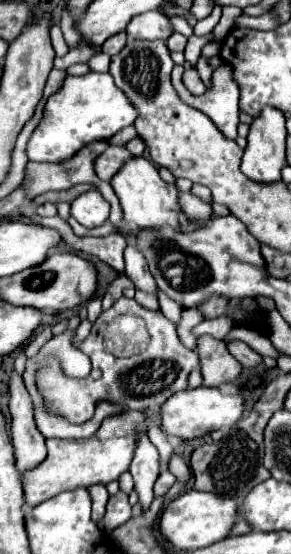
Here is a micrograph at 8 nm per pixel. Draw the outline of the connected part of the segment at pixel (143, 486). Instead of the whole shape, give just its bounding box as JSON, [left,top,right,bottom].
[130,433,160,509]

